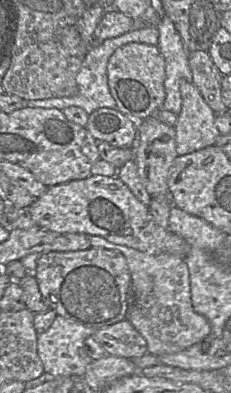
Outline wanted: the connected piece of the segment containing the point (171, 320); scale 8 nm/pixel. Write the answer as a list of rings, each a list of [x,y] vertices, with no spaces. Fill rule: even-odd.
[[[98,236],[88,238],[91,247],[118,251],[125,257],[130,273],[130,305],[126,319],[145,339],[147,353],[158,357],[178,353],[211,335],[208,320],[193,308],[185,258],[171,254],[146,254]]]

